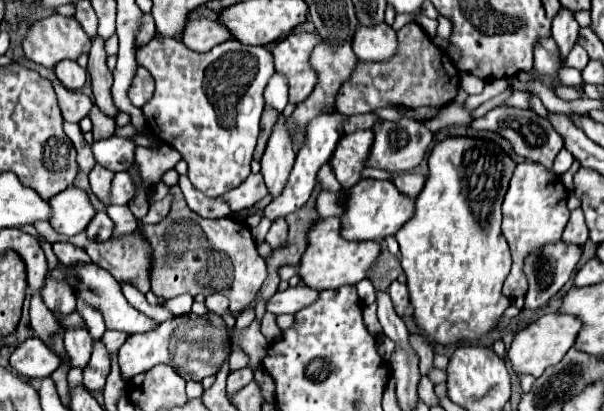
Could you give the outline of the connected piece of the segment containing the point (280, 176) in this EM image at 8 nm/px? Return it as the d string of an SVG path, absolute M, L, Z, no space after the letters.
M279 116L279 122L275 124L275 130L273 130L269 144L265 148L265 154L261 158L261 174L265 178L269 194L273 198L277 198L285 190L293 162L295 162L293 142L285 128L283 116Z

